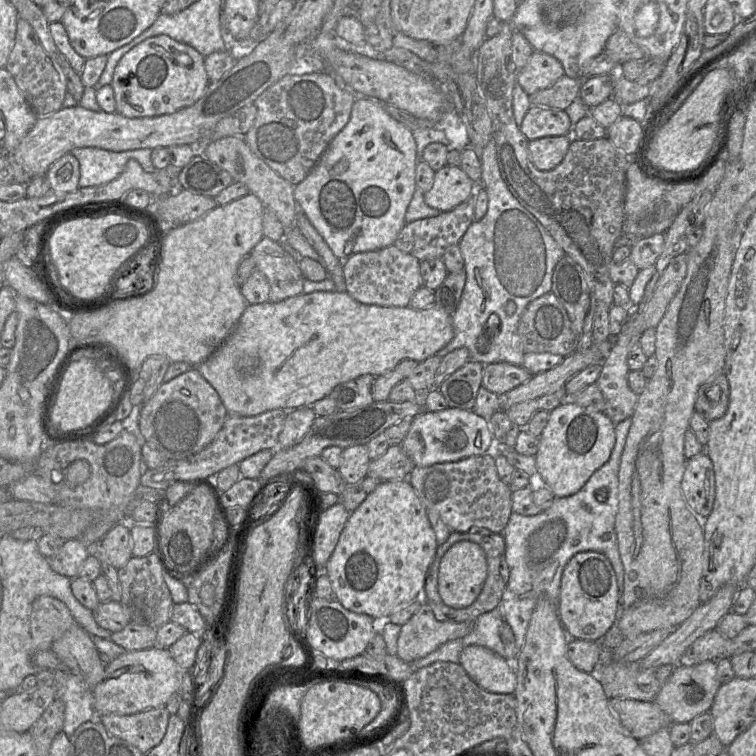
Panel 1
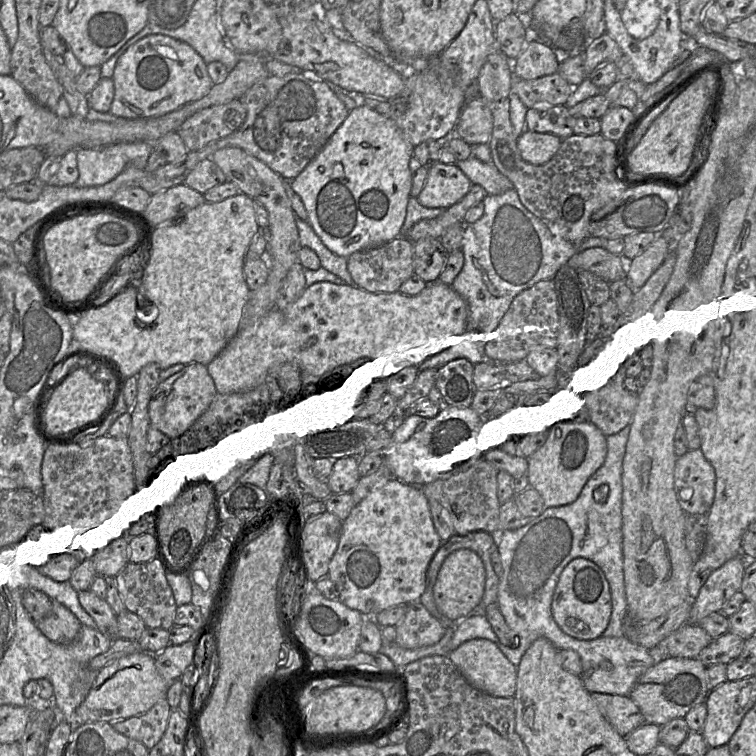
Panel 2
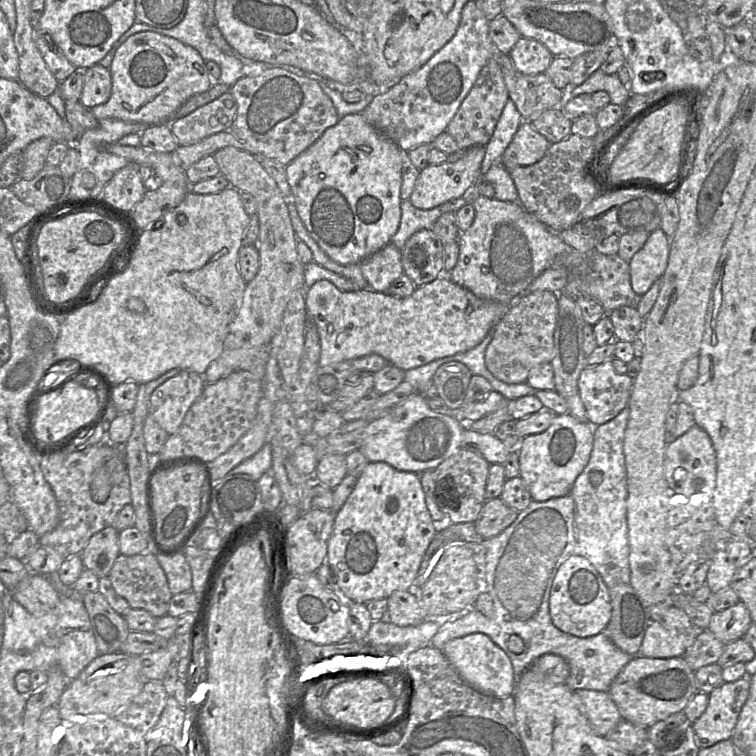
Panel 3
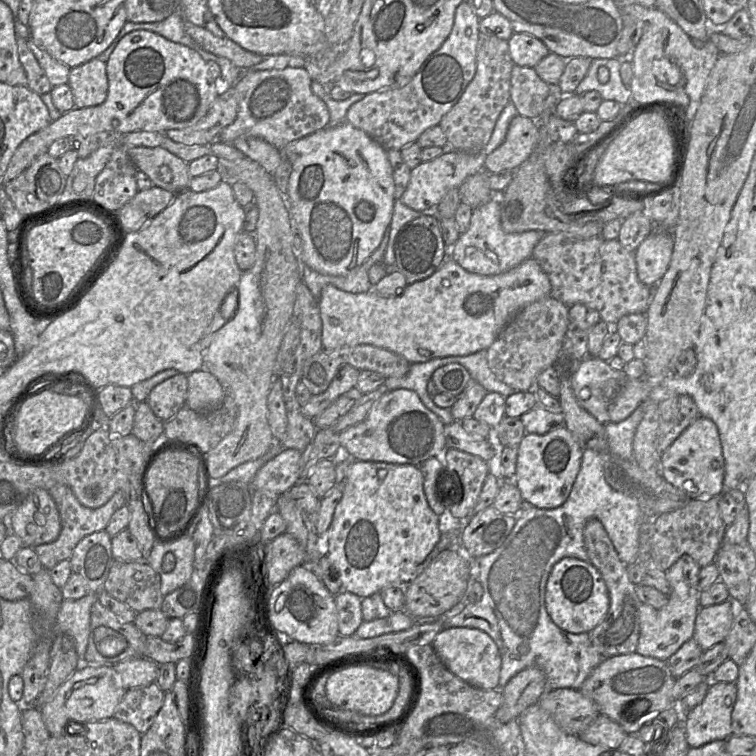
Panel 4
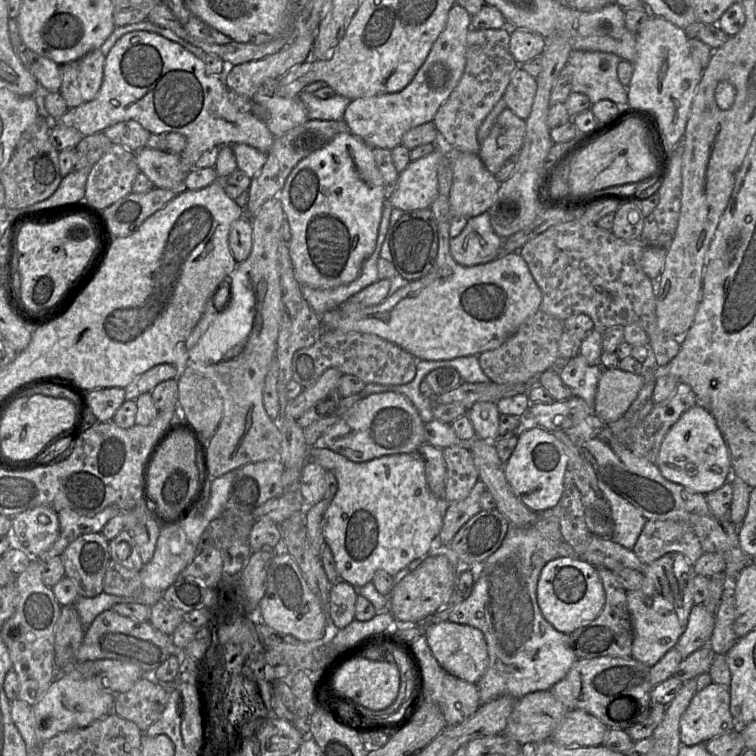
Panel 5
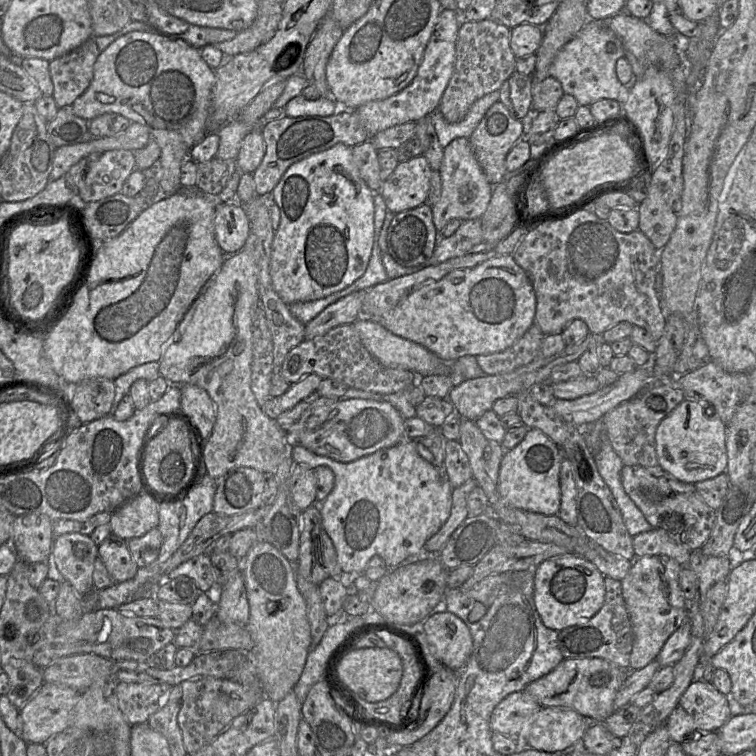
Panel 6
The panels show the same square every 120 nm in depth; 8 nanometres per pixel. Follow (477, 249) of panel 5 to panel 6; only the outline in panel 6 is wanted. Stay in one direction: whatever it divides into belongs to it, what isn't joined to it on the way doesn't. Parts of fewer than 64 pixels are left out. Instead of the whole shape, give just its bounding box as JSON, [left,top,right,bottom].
[425,219,483,266]

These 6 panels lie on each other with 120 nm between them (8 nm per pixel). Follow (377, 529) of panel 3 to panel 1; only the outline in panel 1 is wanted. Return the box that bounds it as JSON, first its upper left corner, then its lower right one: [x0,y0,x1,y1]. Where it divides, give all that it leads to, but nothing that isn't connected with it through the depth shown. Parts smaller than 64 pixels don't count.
[326,480,438,618]

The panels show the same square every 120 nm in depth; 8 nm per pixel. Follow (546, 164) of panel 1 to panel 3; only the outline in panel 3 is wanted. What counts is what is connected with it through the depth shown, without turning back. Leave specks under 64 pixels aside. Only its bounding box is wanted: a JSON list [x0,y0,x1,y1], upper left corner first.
[500,121,550,169]

